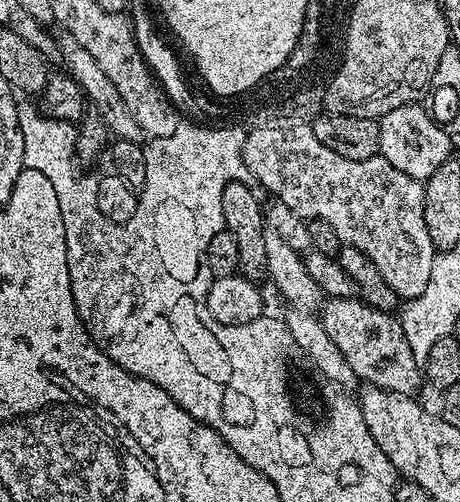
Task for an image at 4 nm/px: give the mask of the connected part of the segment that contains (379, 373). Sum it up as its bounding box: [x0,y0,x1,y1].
[320,296,424,396]

